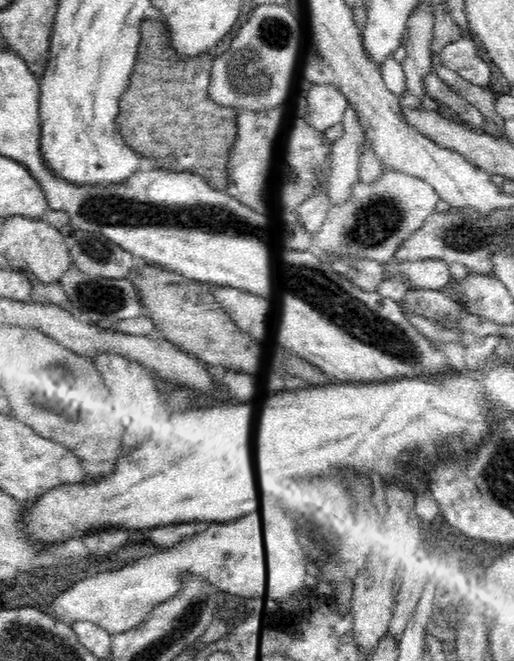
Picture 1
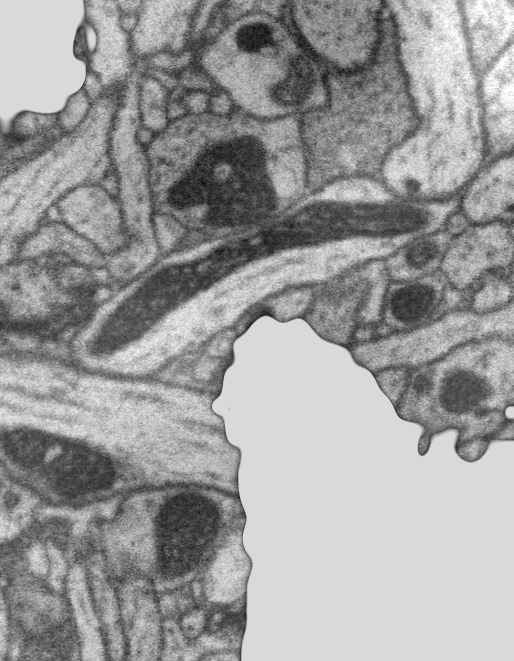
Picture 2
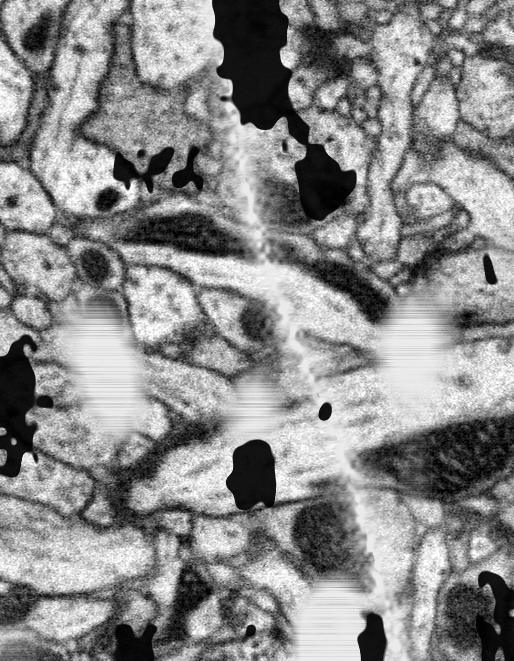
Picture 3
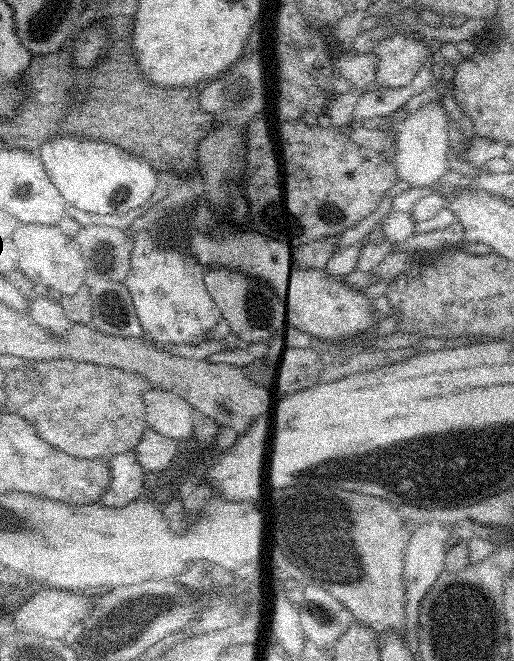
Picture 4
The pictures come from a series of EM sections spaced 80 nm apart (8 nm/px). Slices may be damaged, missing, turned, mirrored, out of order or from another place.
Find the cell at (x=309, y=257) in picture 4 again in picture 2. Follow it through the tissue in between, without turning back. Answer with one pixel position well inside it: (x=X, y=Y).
(x=169, y=233)

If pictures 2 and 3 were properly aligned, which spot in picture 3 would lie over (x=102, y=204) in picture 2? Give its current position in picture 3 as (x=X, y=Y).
(x=408, y=195)

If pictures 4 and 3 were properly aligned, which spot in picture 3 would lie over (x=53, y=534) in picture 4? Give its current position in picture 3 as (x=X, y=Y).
(x=51, y=543)

